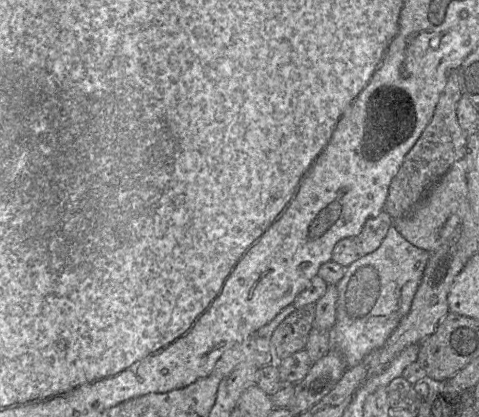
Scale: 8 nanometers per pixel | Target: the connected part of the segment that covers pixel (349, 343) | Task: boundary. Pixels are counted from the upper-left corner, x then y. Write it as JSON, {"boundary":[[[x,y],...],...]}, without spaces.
{"boundary":[[[392,224],[381,245],[350,264],[336,284],[336,322],[329,331],[330,350],[338,351],[352,368],[371,351],[381,348],[409,312],[430,252],[407,241]]]}

